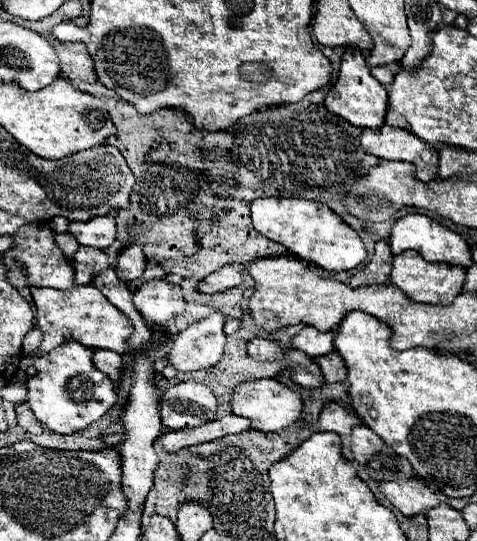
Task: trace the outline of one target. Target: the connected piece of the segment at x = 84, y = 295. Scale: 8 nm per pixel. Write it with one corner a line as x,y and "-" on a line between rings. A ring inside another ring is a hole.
75,286
71,290
31,288
31,296
37,306
37,328
43,332
43,342
33,356
53,350
67,338
91,348
107,348
119,354
129,354
127,338
131,336
131,322
99,292
97,286

